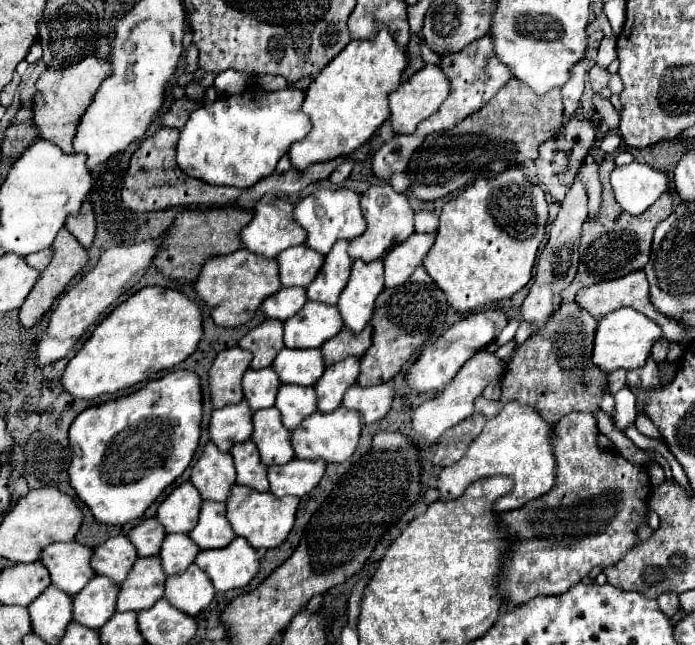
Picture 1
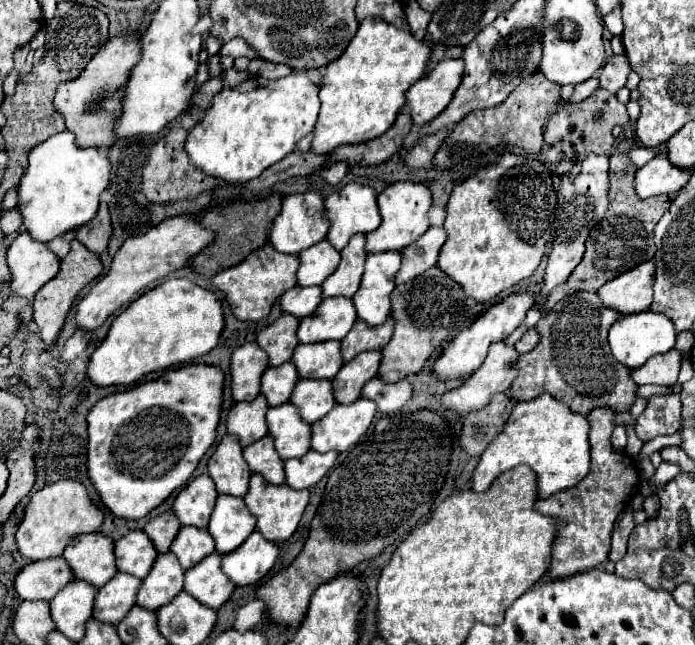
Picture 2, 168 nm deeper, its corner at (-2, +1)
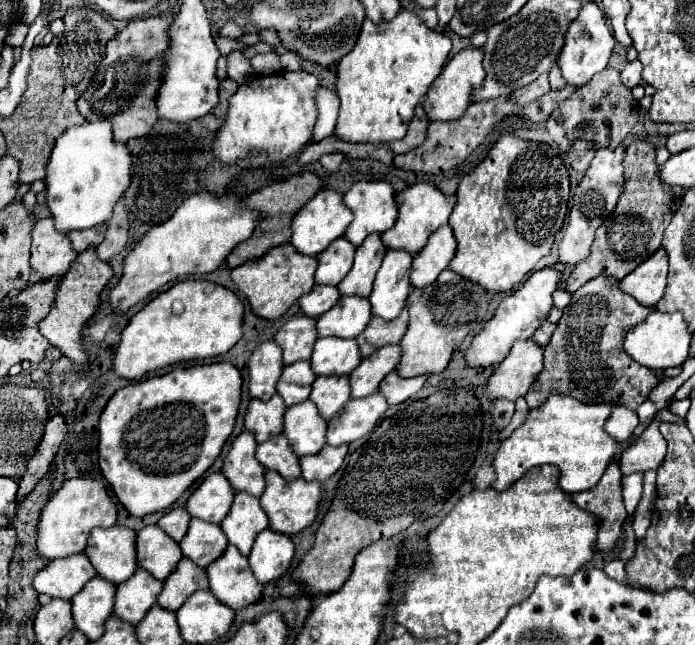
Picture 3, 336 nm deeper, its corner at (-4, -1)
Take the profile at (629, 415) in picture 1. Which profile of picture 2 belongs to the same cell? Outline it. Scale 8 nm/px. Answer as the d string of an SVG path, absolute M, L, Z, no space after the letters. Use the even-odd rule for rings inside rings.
M643 385L637 389L637 397L653 397L655 393L673 393L673 389L661 385Z

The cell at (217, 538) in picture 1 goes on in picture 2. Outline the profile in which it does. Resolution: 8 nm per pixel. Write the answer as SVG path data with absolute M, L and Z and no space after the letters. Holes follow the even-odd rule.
M219 495L207 529L215 539L217 551L225 555L235 551L255 531L255 519L247 513L243 499Z

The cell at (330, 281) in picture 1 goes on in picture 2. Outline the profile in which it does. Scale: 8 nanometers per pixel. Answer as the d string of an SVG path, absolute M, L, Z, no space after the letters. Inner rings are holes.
M359 233L351 237L349 245L341 251L341 265L339 269L323 281L323 297L353 297L359 289L363 269L365 269L365 235Z

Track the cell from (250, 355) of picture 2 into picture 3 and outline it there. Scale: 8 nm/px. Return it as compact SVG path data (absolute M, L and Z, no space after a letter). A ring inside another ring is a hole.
M273 341L259 343L251 357L249 357L249 395L255 399L265 397L267 401L275 393L275 383L283 371L281 351L275 347Z

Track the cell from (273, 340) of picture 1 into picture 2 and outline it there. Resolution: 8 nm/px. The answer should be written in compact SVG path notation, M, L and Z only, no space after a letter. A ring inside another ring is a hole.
M283 313L275 323L265 327L257 335L257 343L261 349L269 353L271 365L277 367L291 361L291 353L295 351L295 345L299 345L297 327L299 327L299 319Z

